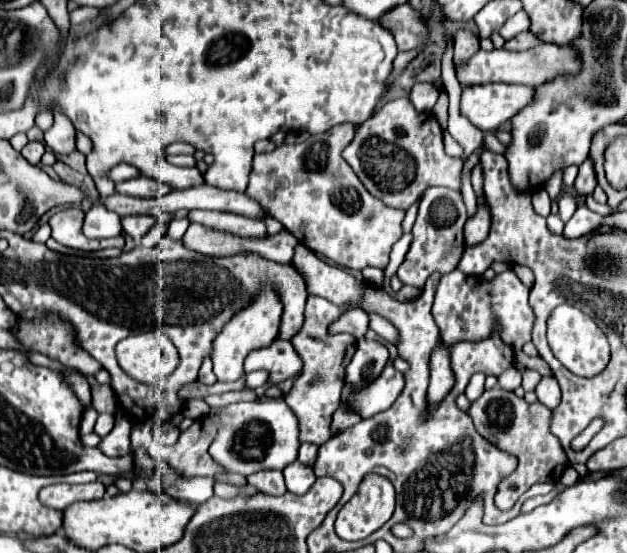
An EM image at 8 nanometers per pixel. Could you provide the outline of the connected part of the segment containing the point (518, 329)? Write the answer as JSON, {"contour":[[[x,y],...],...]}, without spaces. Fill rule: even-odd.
{"contour":[[[458,269],[440,279],[434,295],[434,307],[432,307],[432,315],[436,319],[436,325],[440,327],[441,340],[432,353],[432,375],[428,387],[428,401],[432,409],[440,405],[440,401],[454,385],[449,347],[456,341],[486,339],[496,323],[502,327],[504,343],[508,343],[512,349],[522,349],[522,345],[530,341],[534,313],[528,305],[528,293],[530,289],[516,277],[512,269],[496,275],[492,281],[486,281],[482,277],[468,277]]]}

